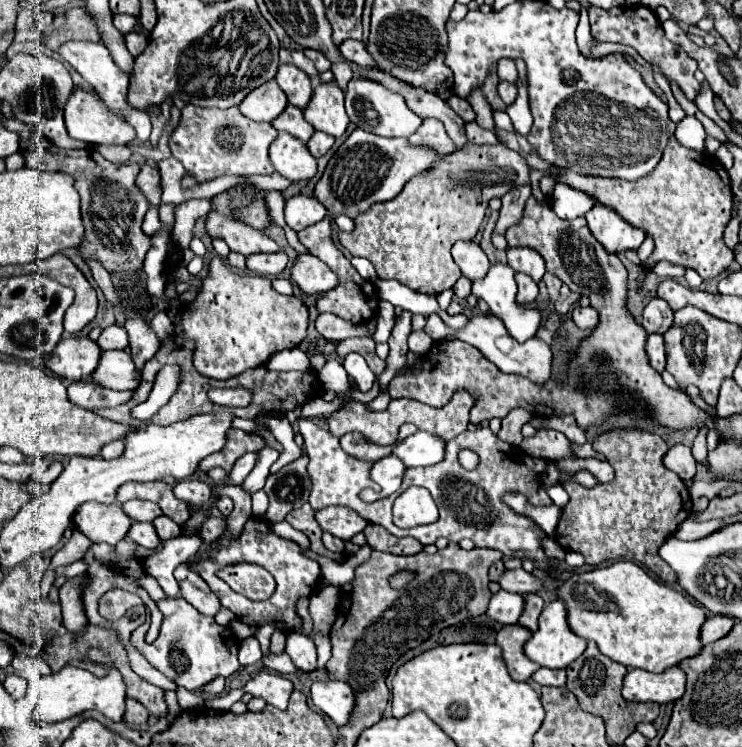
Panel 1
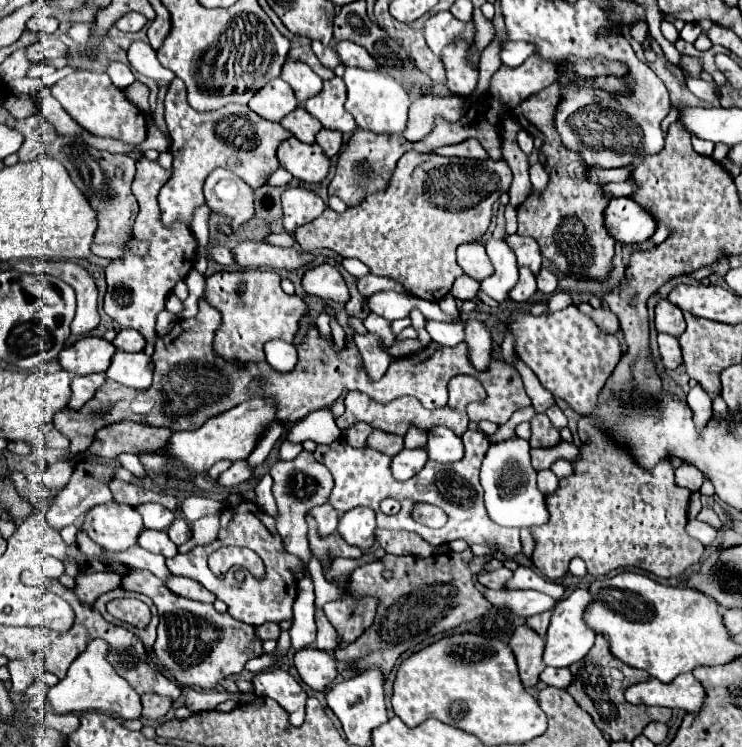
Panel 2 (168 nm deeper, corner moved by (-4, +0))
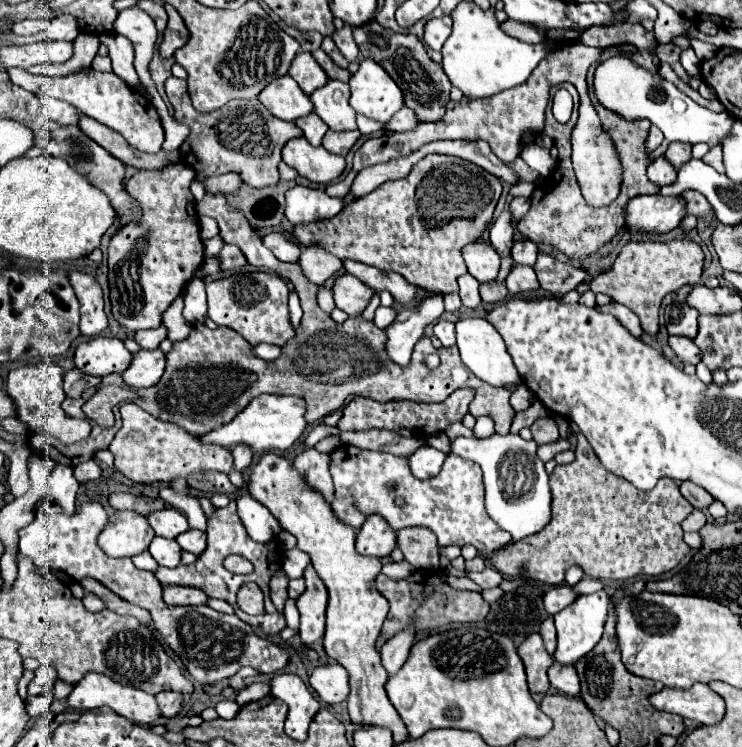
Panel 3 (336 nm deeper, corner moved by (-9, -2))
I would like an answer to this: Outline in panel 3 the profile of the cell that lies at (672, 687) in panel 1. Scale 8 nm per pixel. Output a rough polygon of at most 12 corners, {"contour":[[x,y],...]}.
{"contour":[[708,684],[664,688],[652,706],[704,726],[718,724],[724,700]]}

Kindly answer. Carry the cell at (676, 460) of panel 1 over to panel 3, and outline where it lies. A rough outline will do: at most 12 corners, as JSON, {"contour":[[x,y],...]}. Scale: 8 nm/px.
{"contour":[[682,482],[680,492],[698,510],[706,510],[714,498],[704,488]]}

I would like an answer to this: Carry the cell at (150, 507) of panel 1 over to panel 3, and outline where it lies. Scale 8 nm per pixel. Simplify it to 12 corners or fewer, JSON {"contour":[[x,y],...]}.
{"contour":[[176,508],[152,512],[148,522],[156,536],[176,538],[190,530]]}

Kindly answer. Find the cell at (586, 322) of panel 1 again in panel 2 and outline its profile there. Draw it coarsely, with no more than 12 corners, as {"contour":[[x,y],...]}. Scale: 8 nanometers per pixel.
{"contour":[[599,308],[589,316],[603,332],[615,334],[619,320],[611,310]]}

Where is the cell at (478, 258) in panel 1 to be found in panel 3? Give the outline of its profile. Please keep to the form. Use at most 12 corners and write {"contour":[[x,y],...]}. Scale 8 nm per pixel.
{"contour":[[486,242],[462,248],[468,272],[492,282],[500,256]]}

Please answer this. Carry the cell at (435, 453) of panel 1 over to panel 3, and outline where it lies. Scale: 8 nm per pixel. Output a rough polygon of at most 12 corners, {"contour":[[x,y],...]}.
{"contour":[[516,434],[456,438],[480,464],[486,510],[514,540],[550,520],[538,444]]}

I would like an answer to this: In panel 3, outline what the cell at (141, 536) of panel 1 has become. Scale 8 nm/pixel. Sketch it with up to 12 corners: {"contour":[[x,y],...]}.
{"contour":[[156,536],[148,548],[152,558],[166,568],[180,564],[176,540]]}

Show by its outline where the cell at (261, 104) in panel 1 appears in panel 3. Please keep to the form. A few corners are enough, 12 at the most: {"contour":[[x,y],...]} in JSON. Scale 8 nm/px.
{"contour":[[290,78],[272,80],[258,100],[280,120],[294,122],[314,110]]}

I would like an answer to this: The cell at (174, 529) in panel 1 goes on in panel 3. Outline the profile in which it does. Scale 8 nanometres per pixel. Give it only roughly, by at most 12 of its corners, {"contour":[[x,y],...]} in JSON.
{"contour":[[188,530],[176,538],[182,550],[200,556],[206,550],[206,534]]}

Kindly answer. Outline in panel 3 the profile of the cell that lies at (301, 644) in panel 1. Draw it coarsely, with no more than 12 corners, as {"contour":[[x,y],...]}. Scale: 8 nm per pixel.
{"contour":[[320,666],[310,686],[326,704],[348,698],[348,672]]}

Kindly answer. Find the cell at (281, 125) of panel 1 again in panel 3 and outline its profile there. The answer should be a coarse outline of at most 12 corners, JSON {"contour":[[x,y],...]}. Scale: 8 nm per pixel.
{"contour":[[314,112],[296,120],[312,146],[320,144],[328,126]]}

